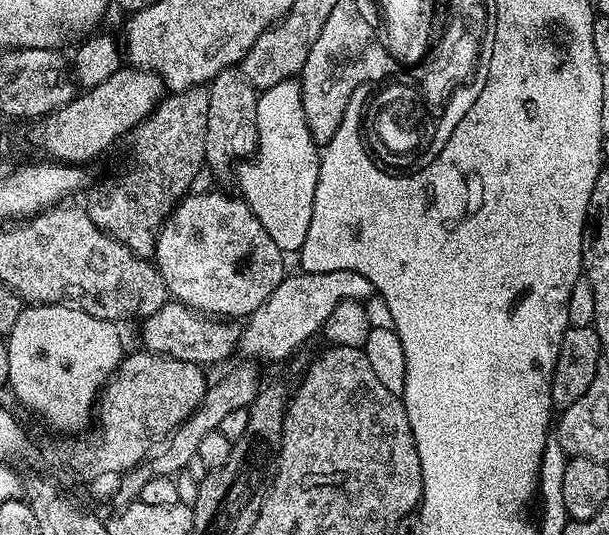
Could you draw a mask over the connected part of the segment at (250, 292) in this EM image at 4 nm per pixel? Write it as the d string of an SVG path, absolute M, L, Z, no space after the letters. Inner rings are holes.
M194 191L183 197L177 207L170 212L168 220L163 223L152 258L153 264L156 266L158 274L164 279L167 294L173 300L193 309L195 314L209 315L215 319L245 319L256 311L256 307L260 307L266 302L268 295L272 295L272 291L276 291L276 287L281 283L283 277L287 276L288 268L286 269L285 263L282 262L284 260L283 251L280 247L276 247L276 243L272 243L272 235L268 235L268 231L264 231L264 223L260 223L260 219L256 219L256 215L252 215L248 203L243 201L241 196L229 197L226 193L198 192Z

